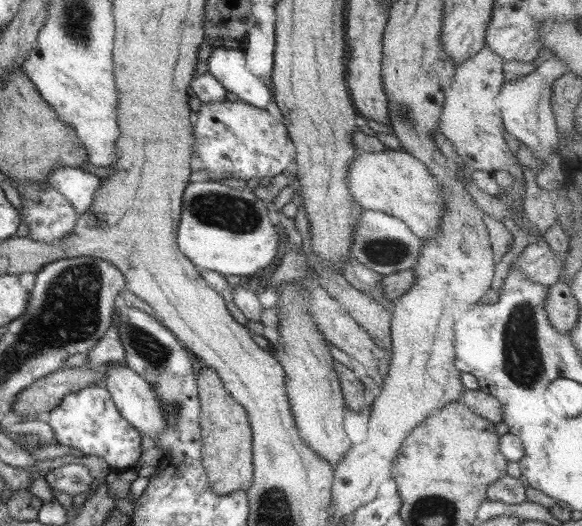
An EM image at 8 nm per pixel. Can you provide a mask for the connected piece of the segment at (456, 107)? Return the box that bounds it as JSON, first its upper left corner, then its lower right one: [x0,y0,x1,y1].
[439,46,524,180]

